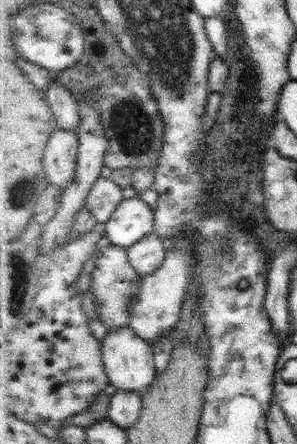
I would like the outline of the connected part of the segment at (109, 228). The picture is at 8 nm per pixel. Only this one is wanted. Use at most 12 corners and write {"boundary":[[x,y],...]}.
{"boundary":[[124,199],[106,223],[112,244],[131,248],[156,232],[157,210]]}

